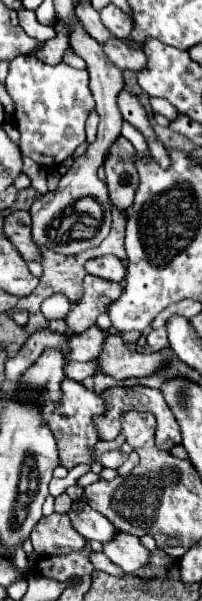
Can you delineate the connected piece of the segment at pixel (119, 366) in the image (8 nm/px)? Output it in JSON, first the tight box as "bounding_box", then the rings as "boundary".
{"bounding_box":[96,336,170,380],"boundary":[[[110,336],[104,344],[104,354],[96,360],[100,370],[114,380],[126,380],[126,378],[144,378],[152,376],[160,368],[168,364],[170,356],[158,352],[158,354],[140,354],[124,346],[120,336]]]}

